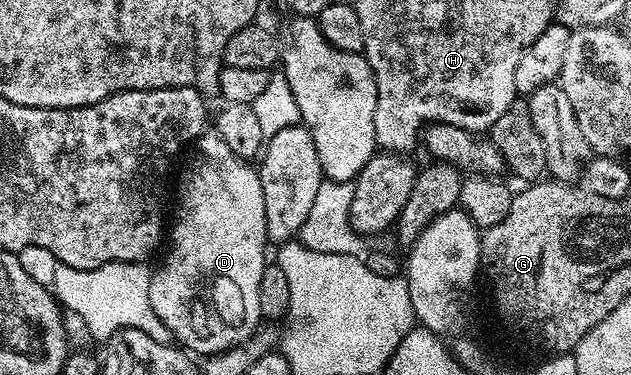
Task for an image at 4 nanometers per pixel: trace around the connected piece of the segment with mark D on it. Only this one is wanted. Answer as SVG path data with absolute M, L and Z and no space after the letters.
M206 131L195 142L196 158L180 193L176 222L172 225L172 246L157 269L151 270L150 307L162 319L169 334L189 354L224 353L252 336L262 324L258 307L258 283L266 264L264 245L269 244L266 231L266 199L262 199L262 183L255 164L231 150L223 136Z

